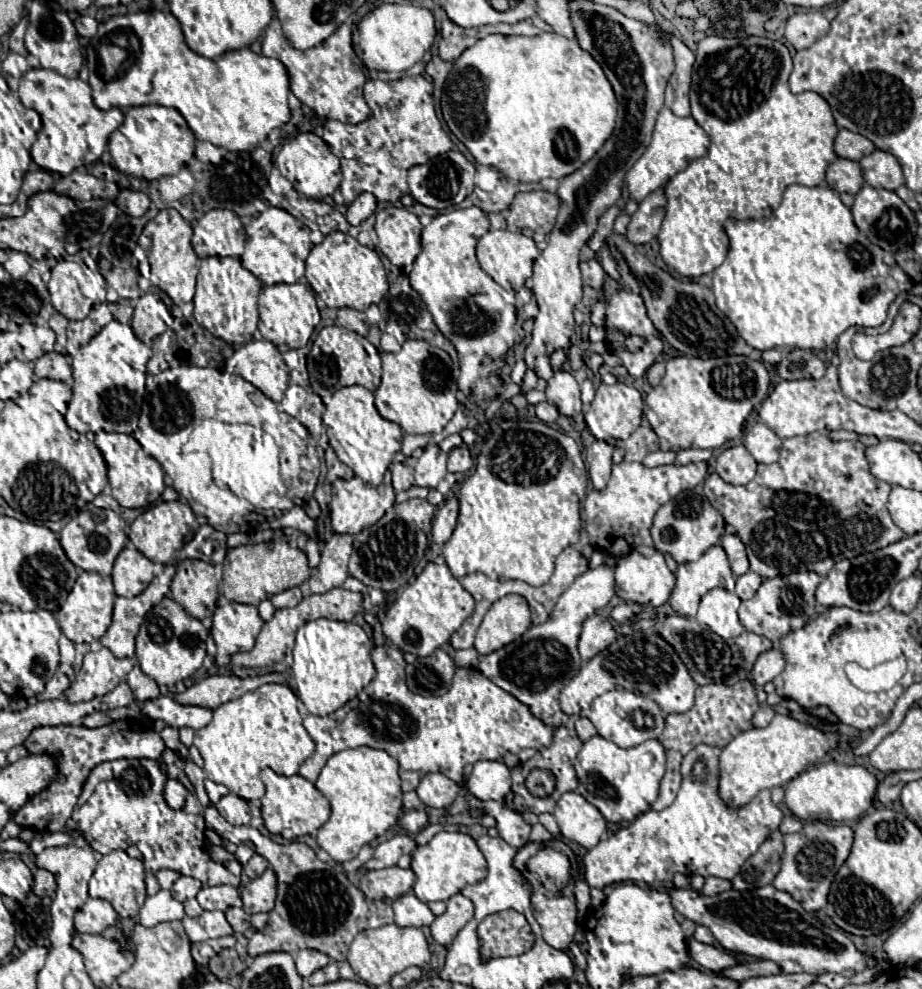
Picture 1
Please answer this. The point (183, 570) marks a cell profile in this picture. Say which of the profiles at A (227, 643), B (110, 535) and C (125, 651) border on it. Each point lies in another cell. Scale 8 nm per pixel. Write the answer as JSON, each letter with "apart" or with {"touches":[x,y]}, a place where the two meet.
{"A":{"touches":[214,611]},"B":"apart","C":{"touches":[172,578]}}

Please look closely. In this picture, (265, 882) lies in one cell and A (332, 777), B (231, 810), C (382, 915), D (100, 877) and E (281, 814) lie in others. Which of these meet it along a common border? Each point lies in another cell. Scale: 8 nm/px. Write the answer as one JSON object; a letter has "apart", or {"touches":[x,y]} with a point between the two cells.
{"A":"apart","B":"apart","C":{"touches":[276,886]},"D":"apart","E":"apart"}

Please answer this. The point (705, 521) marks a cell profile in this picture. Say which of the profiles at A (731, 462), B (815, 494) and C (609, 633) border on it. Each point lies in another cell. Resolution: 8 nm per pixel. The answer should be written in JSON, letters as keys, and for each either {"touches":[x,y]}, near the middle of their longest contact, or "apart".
{"A":"apart","B":{"touches":[714,507]},"C":"apart"}

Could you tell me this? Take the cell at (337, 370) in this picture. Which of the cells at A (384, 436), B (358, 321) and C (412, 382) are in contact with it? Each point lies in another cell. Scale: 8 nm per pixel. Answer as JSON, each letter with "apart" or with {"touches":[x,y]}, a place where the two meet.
{"A":{"touches":[353,385]},"B":{"touches":[352,330]},"C":{"touches":[381,372]}}

